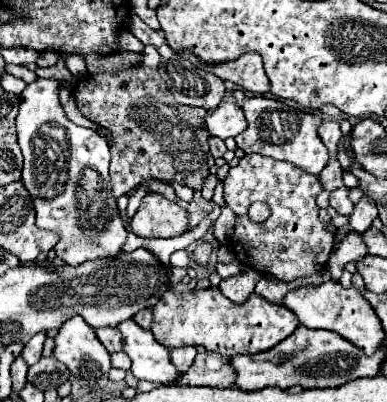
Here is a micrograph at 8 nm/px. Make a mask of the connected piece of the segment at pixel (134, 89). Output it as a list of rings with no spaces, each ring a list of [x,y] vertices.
[[[147,45],[141,51],[141,55],[143,59],[135,67],[129,67],[125,71],[87,73],[85,77],[79,79],[75,89],[75,103],[77,103],[77,109],[83,113],[83,117],[107,127],[113,135],[111,167],[109,167],[111,193],[113,197],[121,197],[145,179],[157,179],[165,183],[177,181],[191,189],[201,189],[203,181],[209,177],[209,167],[215,165],[215,159],[209,155],[209,143],[207,143],[209,133],[207,133],[207,127],[203,125],[203,117],[207,111],[199,107],[179,105],[171,97],[171,93],[167,93],[167,87],[157,73],[161,55],[157,53],[155,47]]]

